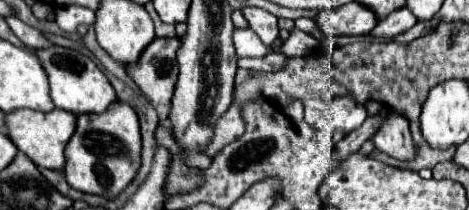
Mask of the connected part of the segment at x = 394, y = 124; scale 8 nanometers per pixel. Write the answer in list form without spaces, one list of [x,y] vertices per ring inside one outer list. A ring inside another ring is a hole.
[[[390,111],[390,117],[384,121],[384,125],[372,137],[372,141],[378,151],[398,161],[414,161],[418,155],[418,145],[410,135],[408,119],[396,111]]]

